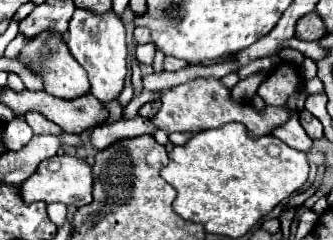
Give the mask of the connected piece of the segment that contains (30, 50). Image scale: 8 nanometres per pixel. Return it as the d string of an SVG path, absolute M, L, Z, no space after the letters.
M45 30L45 32L29 38L17 58L25 66L29 66L31 70L39 72L39 76L43 78L43 88L51 96L73 100L73 98L79 98L79 96L83 96L83 94L87 94L91 90L85 68L81 64L77 64L77 60L69 52L63 34L55 34L53 30Z

